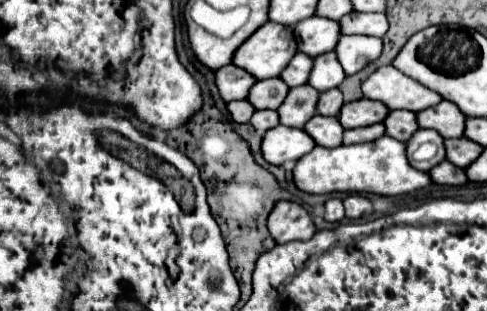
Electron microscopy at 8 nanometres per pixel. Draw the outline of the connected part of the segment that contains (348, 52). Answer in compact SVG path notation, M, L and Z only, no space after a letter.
M344 35L338 45L334 47L336 59L342 65L346 75L354 75L368 63L376 61L382 51L380 37L366 37L366 35Z

